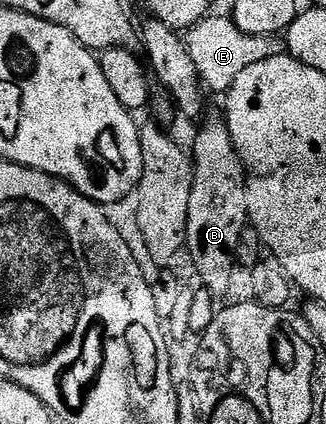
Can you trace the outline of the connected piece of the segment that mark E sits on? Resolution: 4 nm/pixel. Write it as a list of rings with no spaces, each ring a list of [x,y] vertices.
[[[207,16],[195,27],[191,28],[184,37],[188,52],[198,69],[201,82],[214,91],[228,92],[260,61],[265,62],[272,56],[272,47],[269,40],[243,34],[236,24],[227,16]]]

